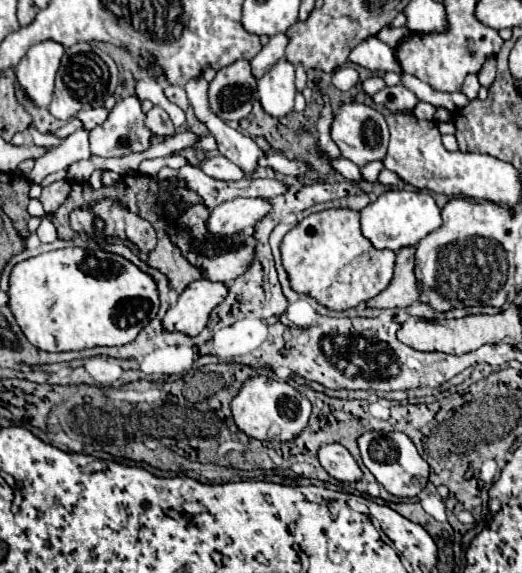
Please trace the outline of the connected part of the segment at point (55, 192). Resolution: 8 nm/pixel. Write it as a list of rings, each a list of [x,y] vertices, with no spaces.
[[[54,181],[52,185],[42,189],[42,197],[40,203],[46,211],[46,215],[54,215],[58,211],[58,207],[68,199],[70,195],[70,183],[68,181]]]

